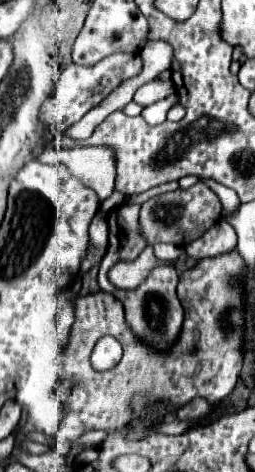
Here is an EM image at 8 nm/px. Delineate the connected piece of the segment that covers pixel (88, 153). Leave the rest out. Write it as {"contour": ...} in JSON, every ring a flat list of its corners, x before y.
{"contour":[[45,148,39,160,67,166,73,176,99,196,99,200,105,200,115,188,115,152,111,148]]}

